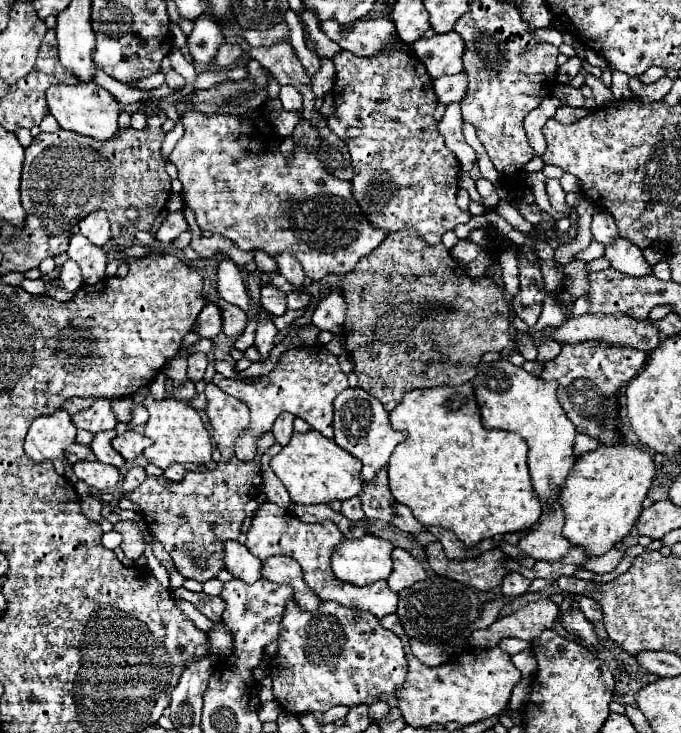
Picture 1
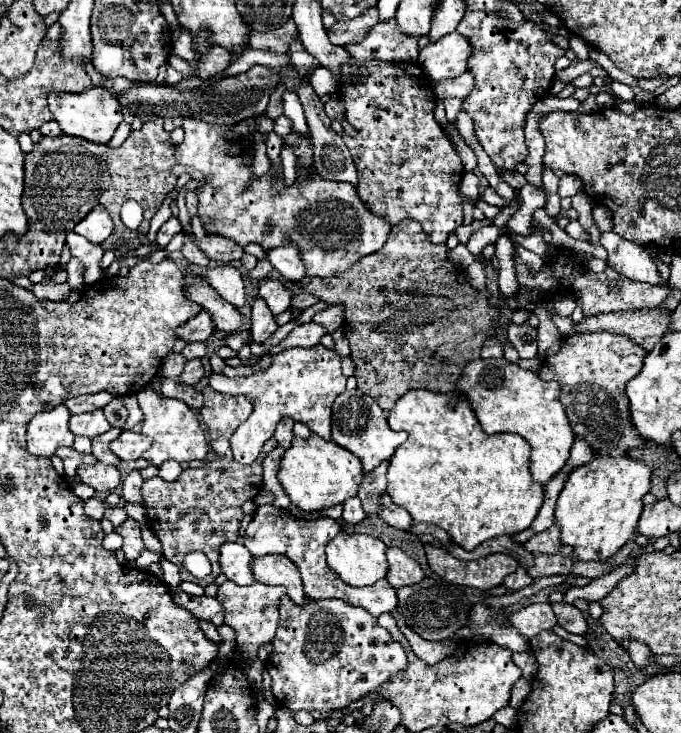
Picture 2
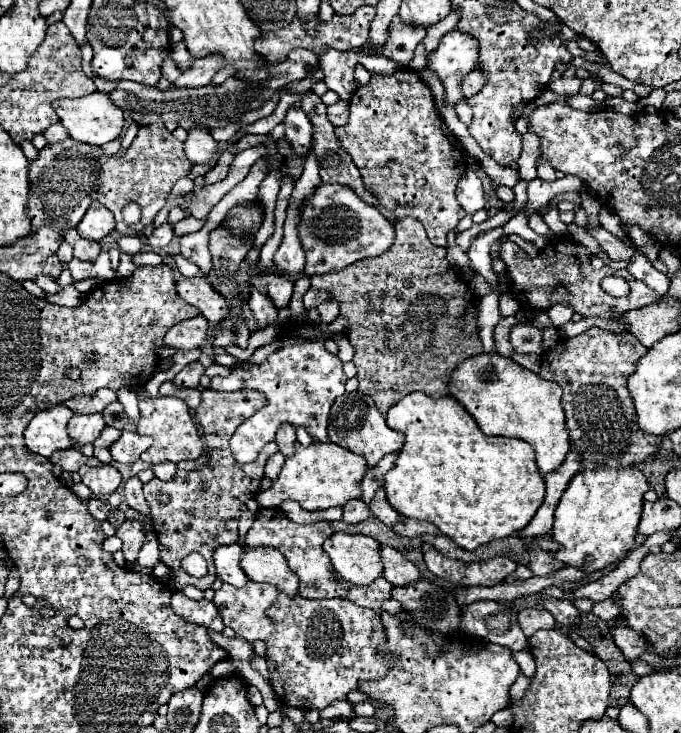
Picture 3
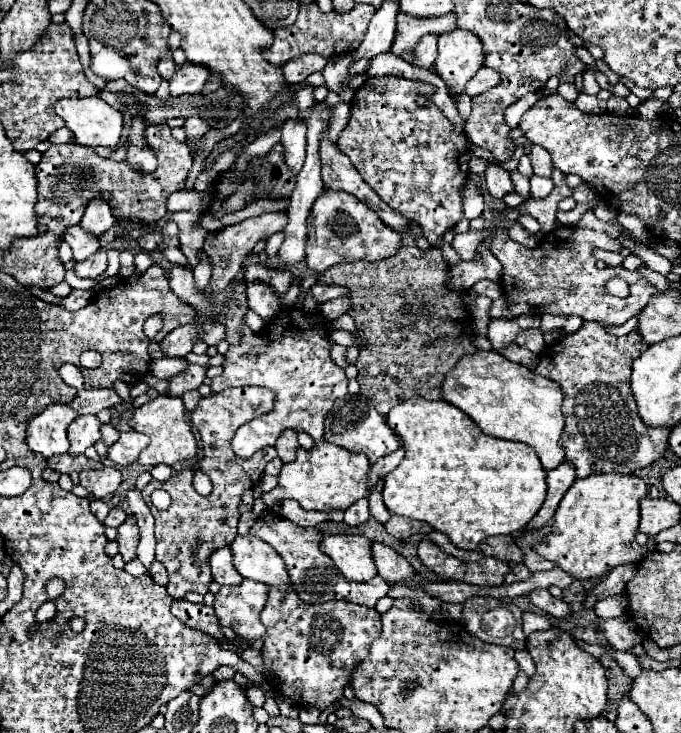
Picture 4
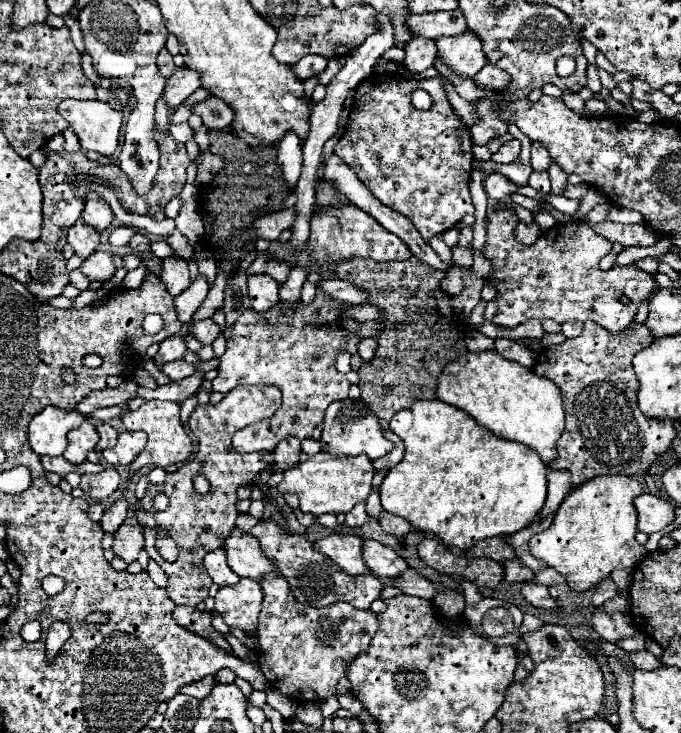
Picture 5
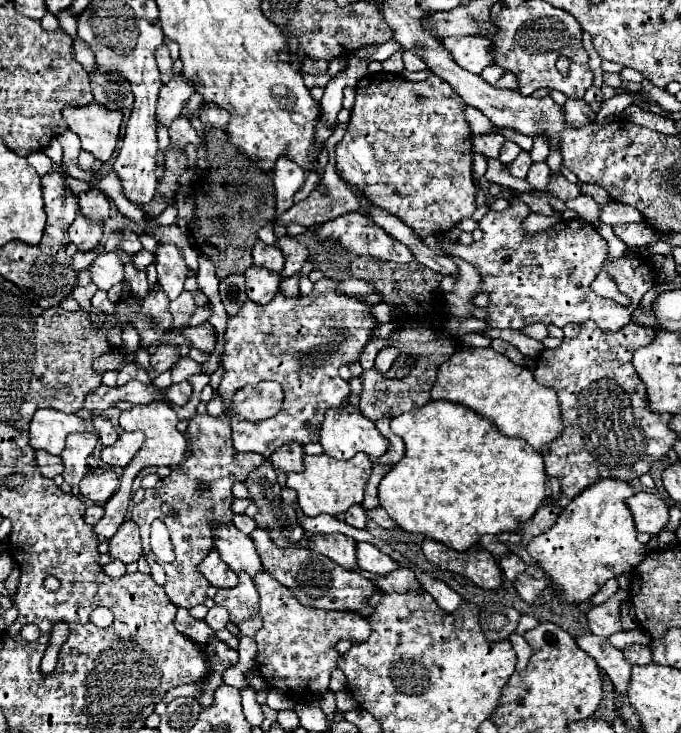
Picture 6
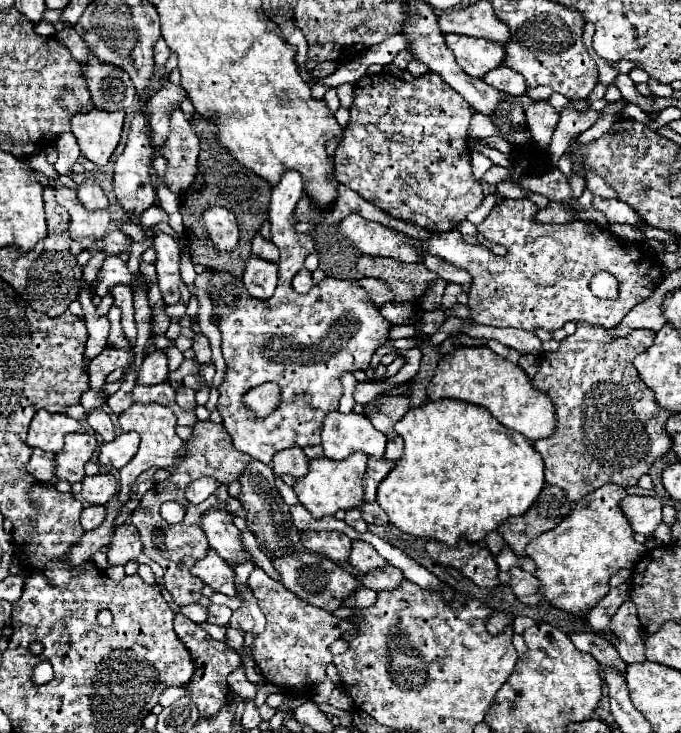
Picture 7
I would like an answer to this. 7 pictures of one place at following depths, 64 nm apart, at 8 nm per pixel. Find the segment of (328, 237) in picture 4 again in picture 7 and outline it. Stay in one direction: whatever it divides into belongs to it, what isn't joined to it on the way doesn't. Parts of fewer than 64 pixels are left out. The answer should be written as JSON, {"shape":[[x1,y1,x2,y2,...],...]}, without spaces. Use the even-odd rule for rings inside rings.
{"shape":[[528,198,522,200,502,200,502,204,494,206,487,218,477,226,485,239,497,244,504,244,508,248,506,256,494,256,490,250,486,250,482,244,472,246,464,242,458,230,448,230,440,234,432,234,430,240,424,240,424,244,416,238,406,238,402,232,394,232,378,222,368,222,358,214,350,214,338,224,338,230,350,238,362,254,370,256,390,256,400,262,420,262,422,250,424,256,430,252,432,256,438,256,440,260,446,260,448,264,454,264,458,268,464,268,474,278,472,296,468,296,468,308,470,308,470,320,476,324,486,326,498,326,498,328,522,328,522,330,536,330,544,328,548,332,562,328,566,322,590,322,594,326,602,328,616,328,622,318,640,302,650,298,658,284,664,279,664,272,656,265,656,252,652,248,646,248,642,242,626,242,616,236,608,236,602,226,596,226,594,222,568,222,568,224,542,224,536,222,538,206,530,202],[598,272,610,272,618,280,618,298,616,300,600,300,590,292,590,280]]}

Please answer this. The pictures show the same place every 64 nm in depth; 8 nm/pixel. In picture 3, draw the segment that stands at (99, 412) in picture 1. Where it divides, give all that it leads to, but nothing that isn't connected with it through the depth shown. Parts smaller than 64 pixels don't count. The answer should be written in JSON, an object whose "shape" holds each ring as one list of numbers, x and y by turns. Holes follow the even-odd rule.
{"shape":[[74,414,72,420,68,422,68,436,78,446,90,444,100,436,104,426,106,426,106,422,104,422,102,414,86,414,86,416]]}

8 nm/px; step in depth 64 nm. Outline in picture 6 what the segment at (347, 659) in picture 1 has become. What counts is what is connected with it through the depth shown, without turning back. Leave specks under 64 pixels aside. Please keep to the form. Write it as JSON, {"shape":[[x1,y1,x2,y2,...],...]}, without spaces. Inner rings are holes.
{"shape":[[262,570,252,576,258,596,260,614,264,618,262,630,256,632,256,664,262,678,272,686,282,690,292,702,304,702,316,698,320,690,328,688,330,670,338,666,340,654,334,650,340,638,350,638,350,642,364,642,370,636,370,624,366,618,354,612,334,612,302,606,292,592,282,586,270,572]]}

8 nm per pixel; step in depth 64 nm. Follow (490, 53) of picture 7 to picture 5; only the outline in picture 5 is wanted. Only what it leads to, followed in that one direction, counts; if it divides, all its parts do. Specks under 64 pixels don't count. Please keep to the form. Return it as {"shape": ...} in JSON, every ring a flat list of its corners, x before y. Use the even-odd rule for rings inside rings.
{"shape":[[472,32,438,38,436,46,440,60,444,60,454,72,462,76,474,76,488,64,482,50,482,42]]}

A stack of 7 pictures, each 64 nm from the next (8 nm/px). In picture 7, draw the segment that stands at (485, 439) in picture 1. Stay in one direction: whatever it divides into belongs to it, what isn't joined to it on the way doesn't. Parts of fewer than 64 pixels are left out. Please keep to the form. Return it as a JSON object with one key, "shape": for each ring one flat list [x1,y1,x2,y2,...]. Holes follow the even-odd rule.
{"shape":[[438,400,438,402,426,402,418,408,412,408,396,426,394,430,404,438,404,456,396,462,396,466,390,470,390,474,382,480,382,484,378,486,378,496,376,502,382,506,382,510,388,514,390,524,394,524,396,528,400,528,406,534,412,536,422,536,422,538,434,538,440,540,444,544,458,544,458,540,464,536,466,540,482,540,488,532,496,530,502,520,510,518,510,516,522,516,522,512,526,512,532,502,538,498,540,490,544,488,544,464,542,464,542,456,538,456,538,452,532,448,532,444,518,432,514,430,506,430,486,408,470,404,470,402,460,402,460,400]]}

